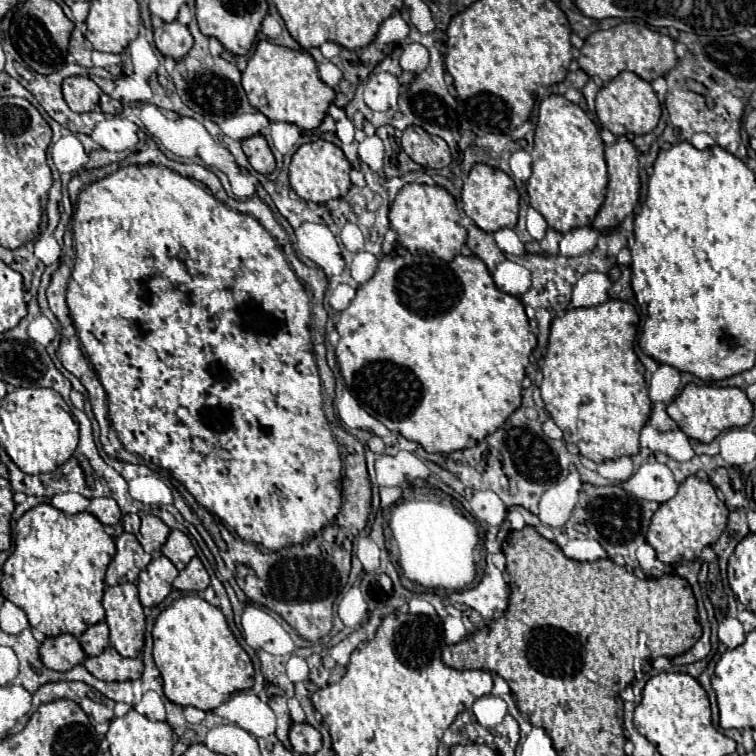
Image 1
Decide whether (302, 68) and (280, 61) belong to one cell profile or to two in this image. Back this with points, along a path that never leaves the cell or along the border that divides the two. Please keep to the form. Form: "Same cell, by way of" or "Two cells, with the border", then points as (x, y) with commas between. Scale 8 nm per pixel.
Same cell, by way of (284, 64)

